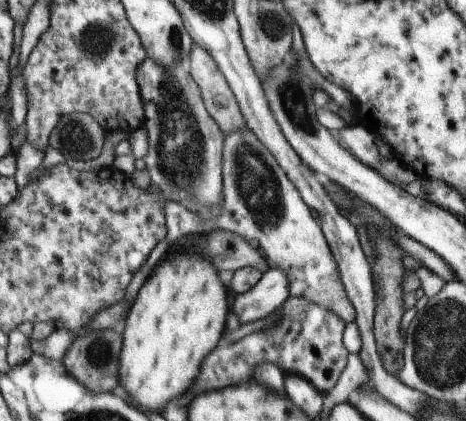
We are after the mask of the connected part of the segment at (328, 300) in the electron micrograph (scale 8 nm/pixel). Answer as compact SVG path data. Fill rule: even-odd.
M249 128L242 131L236 129L223 135L221 181L223 199L218 217L202 217L202 220L196 213L186 211L182 205L165 200L162 211L166 236L155 245L144 265L128 280L123 296L127 308L130 308L138 289L172 241L185 234L196 235L220 229L234 233L246 242L254 239L267 265L280 267L280 271L284 271L288 279L289 297L300 295L306 301L328 309L336 317L340 317L344 324L355 322L356 311L346 297L318 219L310 215L309 207L304 205L296 187L286 178L274 157L262 147Z

